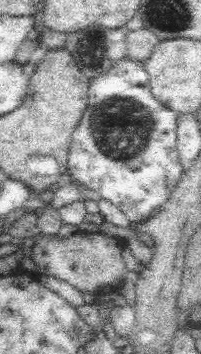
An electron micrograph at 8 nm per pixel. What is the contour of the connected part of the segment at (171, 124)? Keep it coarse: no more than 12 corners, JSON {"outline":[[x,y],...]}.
{"outline":[[125,57],[91,80],[67,168],[133,224],[185,171],[178,114]]}

